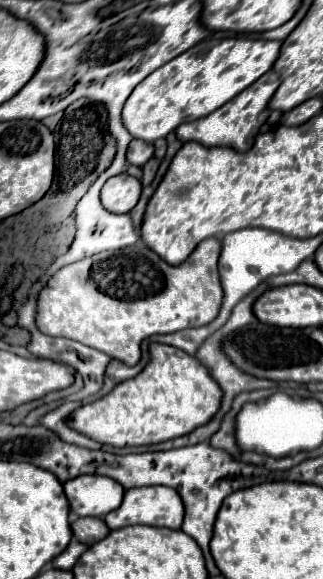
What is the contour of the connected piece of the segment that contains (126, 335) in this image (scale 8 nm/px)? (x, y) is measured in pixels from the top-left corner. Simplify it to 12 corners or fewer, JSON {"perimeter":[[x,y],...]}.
{"perimeter":[[142,241],[58,269],[44,335],[126,365],[218,315],[220,241],[166,265]]}

